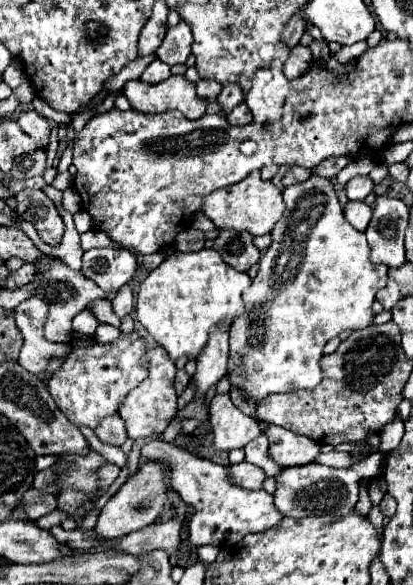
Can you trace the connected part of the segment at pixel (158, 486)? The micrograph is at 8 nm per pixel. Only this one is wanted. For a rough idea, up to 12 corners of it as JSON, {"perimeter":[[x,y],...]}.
{"perimeter":[[145,463],[101,509],[97,543],[159,519],[163,469]]}

